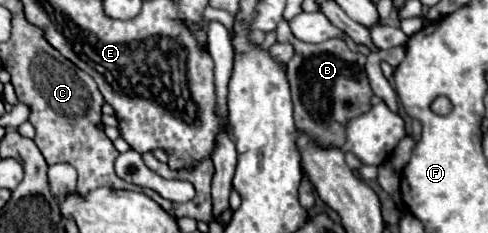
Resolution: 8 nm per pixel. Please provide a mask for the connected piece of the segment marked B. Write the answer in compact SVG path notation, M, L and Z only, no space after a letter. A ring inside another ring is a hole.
M291 36L289 44L295 48L295 56L287 64L287 80L291 86L293 106L295 106L295 126L303 132L309 132L317 138L321 146L341 146L345 142L345 124L347 120L367 112L369 100L373 96L369 88L369 80L365 74L365 56L359 52L349 50L349 46L343 40L327 40L321 44L307 44ZM345 102L351 102L353 108L345 108Z

